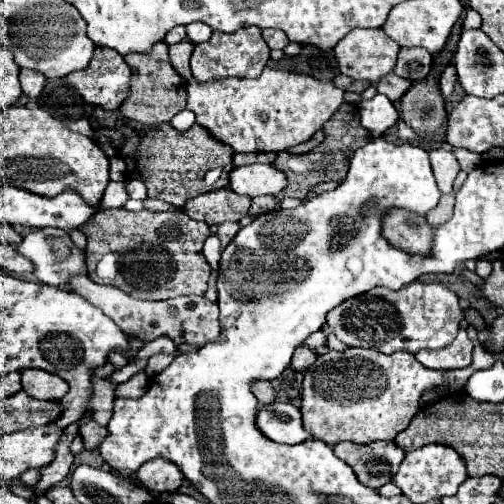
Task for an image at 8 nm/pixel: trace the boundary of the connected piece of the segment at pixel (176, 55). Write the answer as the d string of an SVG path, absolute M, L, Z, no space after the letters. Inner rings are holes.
M183 40L183 42L179 42L179 44L169 46L169 58L171 58L171 64L173 64L173 68L175 68L185 80L191 80L189 58L191 58L193 48L195 48L195 44L189 42L189 40Z

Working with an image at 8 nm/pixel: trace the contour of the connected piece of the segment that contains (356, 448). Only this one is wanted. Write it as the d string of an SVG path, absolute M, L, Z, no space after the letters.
M339 442L335 446L335 454L353 468L361 484L375 490L391 482L405 456L395 442L371 442L367 446Z

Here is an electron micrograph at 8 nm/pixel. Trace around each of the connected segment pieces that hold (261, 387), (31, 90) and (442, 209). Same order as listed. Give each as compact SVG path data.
M257 382L253 384L253 394L261 404L271 404L277 398L277 390L271 386L271 382Z
M21 68L19 80L21 80L21 88L23 88L23 92L25 92L29 98L37 100L37 96L39 96L39 94L41 94L41 90L43 90L45 76L43 76L41 72L37 72L37 70Z
M443 194L437 208L433 212L429 212L429 222L431 224L441 224L445 220L449 220L453 216L453 202L455 202L455 196L453 194Z

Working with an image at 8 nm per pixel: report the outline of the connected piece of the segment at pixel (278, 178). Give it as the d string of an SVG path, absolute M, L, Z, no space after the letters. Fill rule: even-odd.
M247 164L237 166L229 174L229 186L237 194L261 196L261 194L279 194L285 188L285 174L275 170L271 164Z

